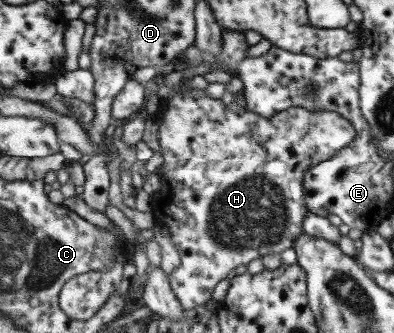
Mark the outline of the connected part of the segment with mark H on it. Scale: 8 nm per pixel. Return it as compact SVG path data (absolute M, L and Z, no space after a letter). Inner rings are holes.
M173 89L169 98L160 107L157 113L158 140L162 149L163 163L157 174L160 177L161 189L158 194L152 196L152 213L156 218L156 224L168 229L172 243L175 245L179 256L180 265L169 274L170 283L173 285L174 293L186 310L193 310L194 307L204 306L210 299L215 285L224 279L232 269L240 270L252 259L261 258L270 253L280 253L284 249L292 247L296 236L302 232L302 219L308 211L303 201L303 177L306 171L320 161L326 161L336 154L340 149L349 145L355 139L355 132L352 124L344 117L334 111L307 111L302 107L290 107L276 113L271 119L263 119L244 107L239 97L229 105L224 105L220 99L210 99L204 90L183 90Z

